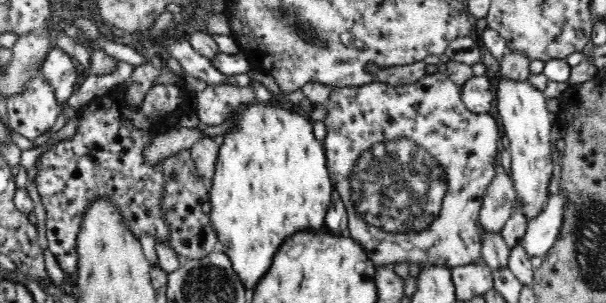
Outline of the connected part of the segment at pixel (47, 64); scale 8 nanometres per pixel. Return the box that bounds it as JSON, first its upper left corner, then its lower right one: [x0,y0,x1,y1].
[40,47,79,101]

